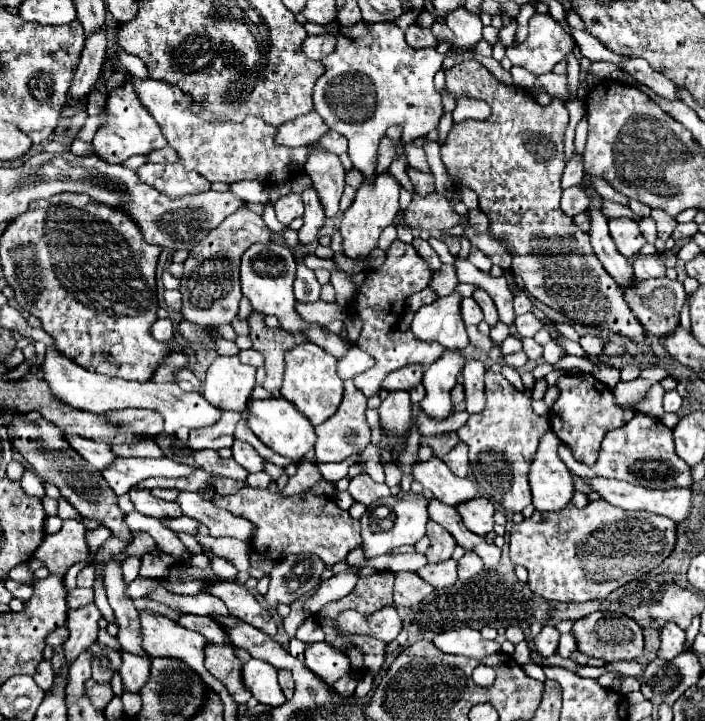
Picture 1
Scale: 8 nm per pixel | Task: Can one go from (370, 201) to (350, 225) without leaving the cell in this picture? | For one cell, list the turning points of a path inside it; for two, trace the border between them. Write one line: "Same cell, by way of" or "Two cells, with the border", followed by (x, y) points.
Same cell, by way of (356, 212)

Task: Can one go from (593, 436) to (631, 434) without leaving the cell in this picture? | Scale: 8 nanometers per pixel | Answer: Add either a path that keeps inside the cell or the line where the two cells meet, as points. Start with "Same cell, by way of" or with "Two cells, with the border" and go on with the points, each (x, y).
Two cells, with the border (562, 443), (571, 448), (573, 456), (579, 462), (593, 467), (597, 463), (601, 444), (605, 436), (611, 430), (626, 426), (633, 419), (635, 411)

